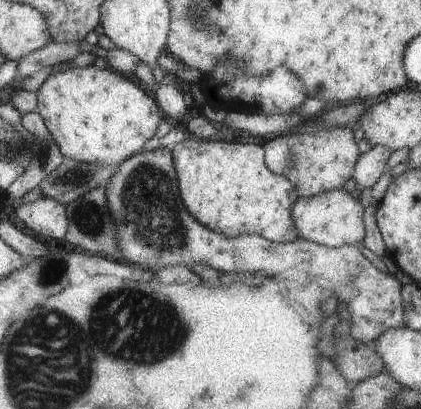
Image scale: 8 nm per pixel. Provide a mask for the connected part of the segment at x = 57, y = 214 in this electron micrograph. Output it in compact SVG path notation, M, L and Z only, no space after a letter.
M42 196L36 201L21 205L18 216L27 226L57 240L68 238L70 220L68 205L53 197Z

